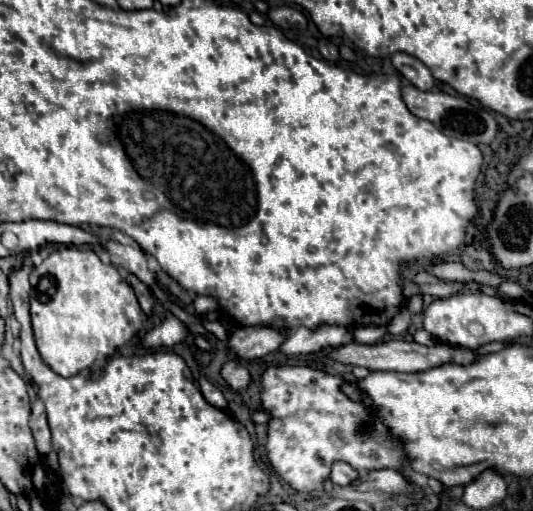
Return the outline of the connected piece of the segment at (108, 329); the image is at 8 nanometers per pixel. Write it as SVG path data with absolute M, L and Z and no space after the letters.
M68 245L52 251L38 267L32 269L30 279L34 281L30 291L34 339L42 361L46 361L46 365L50 365L50 369L62 377L72 377L90 367L96 359L110 357L120 345L130 341L142 329L142 309L132 287L122 279L114 265L102 263L91 248Z

